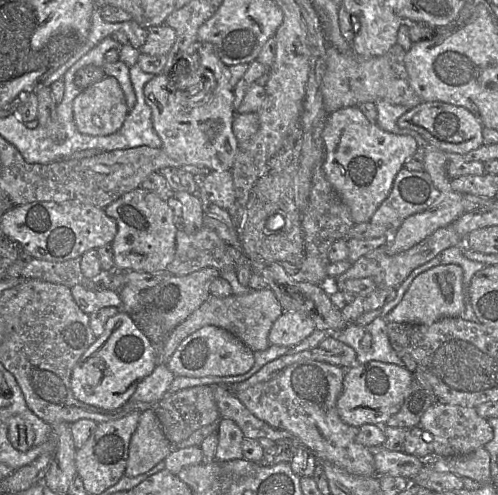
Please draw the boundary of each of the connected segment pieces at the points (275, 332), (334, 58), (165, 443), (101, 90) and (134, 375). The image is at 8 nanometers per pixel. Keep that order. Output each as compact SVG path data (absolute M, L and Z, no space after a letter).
M284 311L269 331L269 343L292 347L308 337L315 329L314 320L308 314Z
M398 43L386 53L374 57L359 57L351 53L341 53L328 44L326 51L326 68L322 80L323 105L327 114L349 106L359 106L364 102L380 100L406 106L409 110L422 99L409 82L405 66L405 49Z
M152 409L141 411L136 430L131 436L128 459L124 475L136 477L153 468L157 463L164 461L174 446L165 437L160 421Z
M105 76L85 88L73 101L74 122L83 134L113 134L121 128L126 116L125 95L112 76Z
M119 309L105 323L103 333L87 348L71 374L73 395L81 402L106 409L124 405L139 382L150 375L157 365L157 348L136 325L131 316Z

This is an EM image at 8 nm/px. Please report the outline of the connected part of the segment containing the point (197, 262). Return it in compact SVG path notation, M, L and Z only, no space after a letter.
M206 226L193 234L179 227L174 257L166 270L172 275L184 276L205 267L214 267L219 271L235 270L235 262L227 251L225 241Z

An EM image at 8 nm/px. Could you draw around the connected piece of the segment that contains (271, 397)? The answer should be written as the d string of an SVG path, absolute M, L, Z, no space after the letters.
M300 361L271 380L237 391L235 395L258 419L293 434L318 460L331 462L355 475L377 476L374 455L356 441L359 428L344 423L337 412L344 373L345 369L330 363Z

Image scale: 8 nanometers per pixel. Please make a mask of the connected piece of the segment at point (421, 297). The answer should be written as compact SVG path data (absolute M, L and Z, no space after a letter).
M448 264L418 275L401 302L383 319L388 323L432 324L442 318L459 317L464 310L463 270L458 265Z

